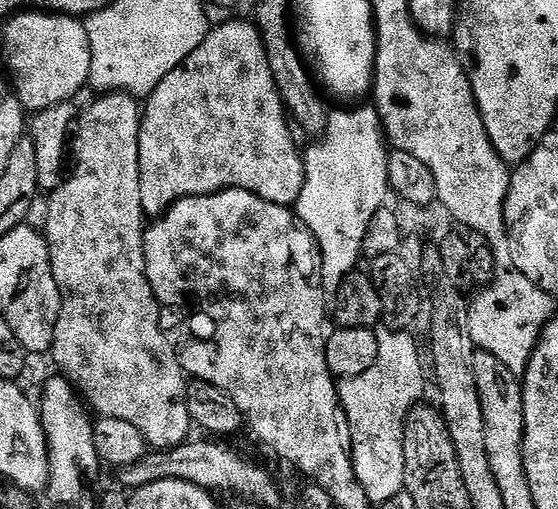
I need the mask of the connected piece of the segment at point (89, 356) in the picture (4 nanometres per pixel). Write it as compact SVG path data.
M106 91L98 97L86 110L81 110L76 121L76 128L72 133L72 161L74 165L74 177L67 176L57 189L49 194L50 206L46 209L46 229L44 236L50 248L50 262L52 263L52 275L56 275L58 289L62 293L62 310L56 323L54 332L54 344L52 346L52 358L58 364L57 372L65 377L75 389L78 390L83 402L98 417L111 417L112 419L124 419L124 423L132 423L136 431L142 433L147 446L151 450L175 449L183 444L191 436L192 422L190 412L186 406L186 387L188 378L178 363L177 352L166 342L162 329L158 326L158 313L160 306L154 298L152 287L146 278L146 264L142 251L142 235L144 232L144 214L142 212L142 200L140 199L140 127L142 126L143 110L139 102L129 93L121 91Z

